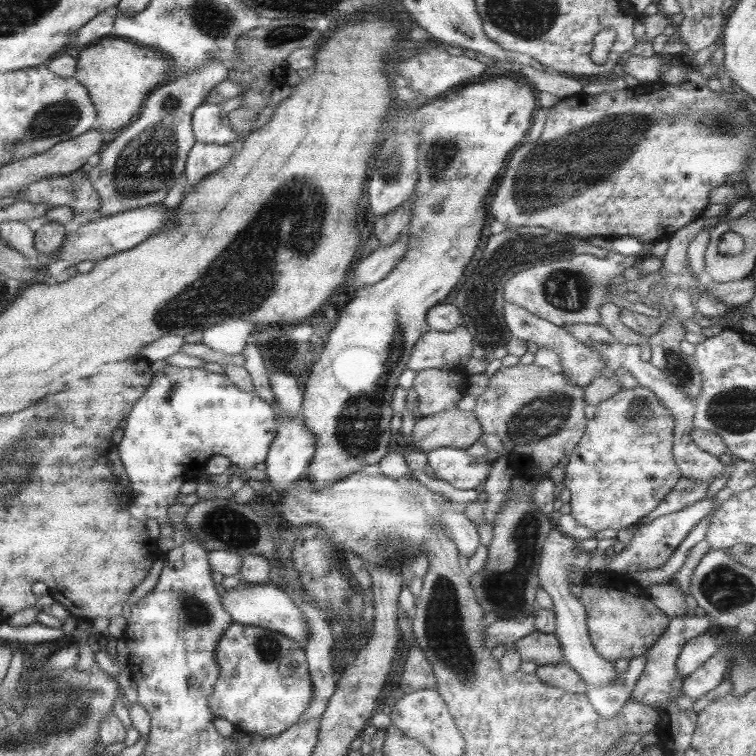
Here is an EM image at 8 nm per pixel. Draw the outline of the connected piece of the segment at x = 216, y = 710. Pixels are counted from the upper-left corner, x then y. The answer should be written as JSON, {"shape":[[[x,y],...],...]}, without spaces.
{"shape":[[[233,623],[217,640],[213,657],[219,675],[206,699],[206,704],[213,717],[227,720],[235,731],[273,737],[296,724],[297,719],[301,718],[301,713],[309,705],[312,689],[307,675],[304,653],[300,644],[292,642],[289,638],[265,628]]]}

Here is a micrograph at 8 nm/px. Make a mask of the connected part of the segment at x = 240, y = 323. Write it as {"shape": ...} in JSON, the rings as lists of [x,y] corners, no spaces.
{"shape":[[[224,319],[220,323],[208,326],[202,331],[200,342],[215,352],[227,356],[240,354],[245,338],[253,333],[253,323],[239,319]]]}

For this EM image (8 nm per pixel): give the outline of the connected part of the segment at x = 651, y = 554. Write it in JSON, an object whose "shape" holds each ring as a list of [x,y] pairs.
{"shape":[[[713,497],[705,498],[697,502],[693,502],[689,506],[683,507],[681,510],[657,516],[651,521],[640,526],[639,529],[634,530],[632,538],[627,546],[618,548],[618,553],[611,558],[604,558],[604,567],[606,573],[627,573],[630,563],[637,564],[639,569],[657,569],[667,561],[667,557],[673,553],[675,547],[687,536],[687,533],[699,520],[709,514],[709,510],[713,508]]]}

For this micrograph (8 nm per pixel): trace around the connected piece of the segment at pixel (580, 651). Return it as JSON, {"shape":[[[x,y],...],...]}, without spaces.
{"shape":[[[557,528],[549,530],[540,550],[537,567],[538,588],[543,590],[552,600],[552,614],[554,615],[554,630],[552,634],[559,642],[562,662],[579,675],[586,689],[595,689],[611,685],[617,673],[614,672],[613,662],[605,661],[593,649],[586,626],[585,607],[569,591],[569,574],[573,570],[586,569],[590,559],[589,554],[591,552],[579,549],[579,543],[565,536]]]}

